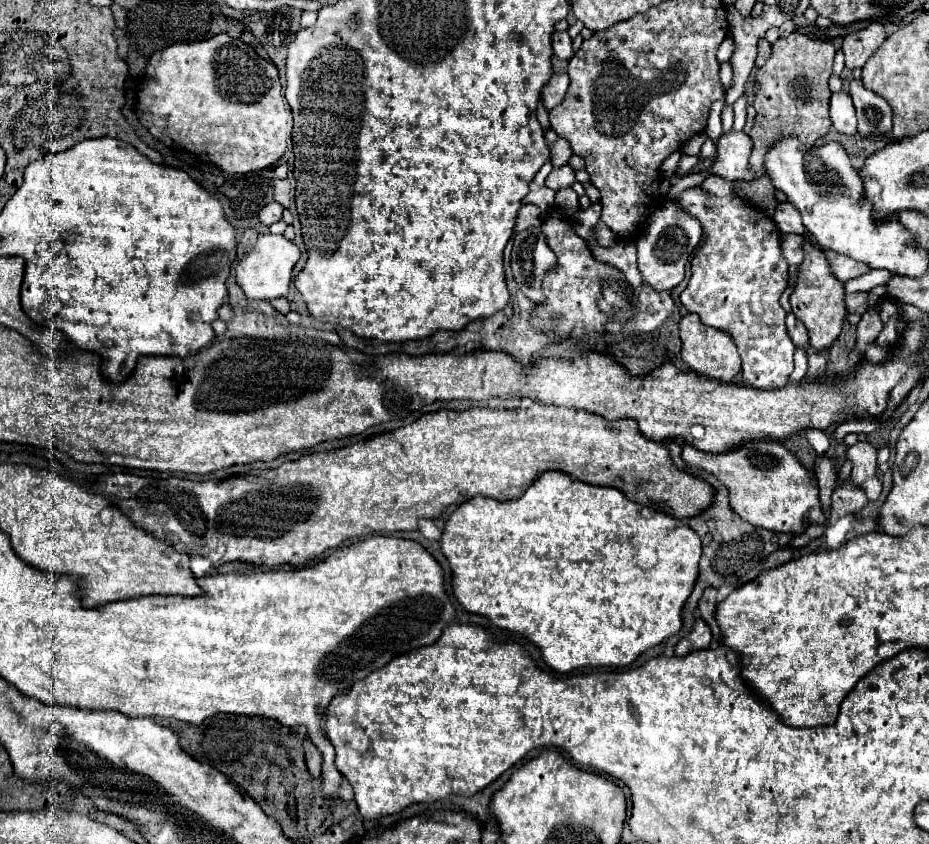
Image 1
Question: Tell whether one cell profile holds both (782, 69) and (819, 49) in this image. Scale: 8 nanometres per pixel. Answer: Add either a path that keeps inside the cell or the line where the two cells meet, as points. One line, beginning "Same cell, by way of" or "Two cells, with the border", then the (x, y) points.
Same cell, by way of (803, 63)

